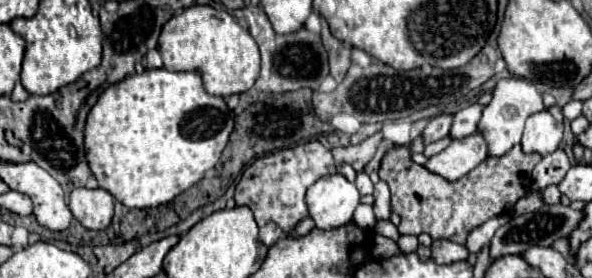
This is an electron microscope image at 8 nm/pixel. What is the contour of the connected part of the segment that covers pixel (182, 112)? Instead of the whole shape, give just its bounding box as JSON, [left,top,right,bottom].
[85,69,233,209]

